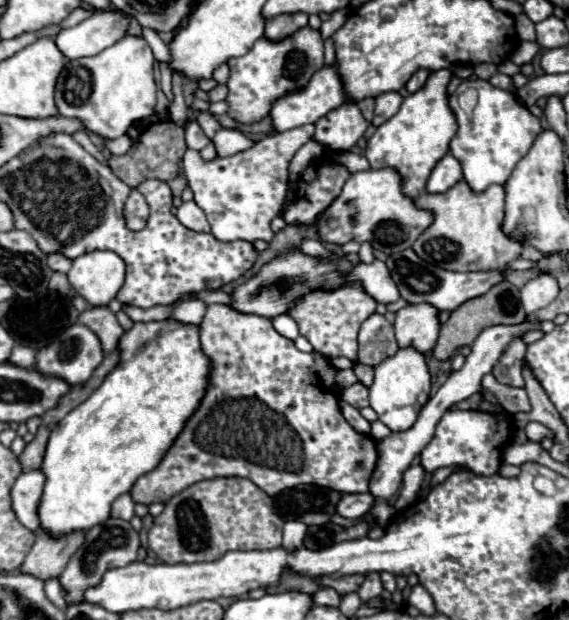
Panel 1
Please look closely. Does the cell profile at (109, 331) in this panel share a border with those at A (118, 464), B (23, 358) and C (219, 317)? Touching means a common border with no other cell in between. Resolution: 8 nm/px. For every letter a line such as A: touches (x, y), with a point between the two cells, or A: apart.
A: touches (119, 340)
B: apart
C: apart

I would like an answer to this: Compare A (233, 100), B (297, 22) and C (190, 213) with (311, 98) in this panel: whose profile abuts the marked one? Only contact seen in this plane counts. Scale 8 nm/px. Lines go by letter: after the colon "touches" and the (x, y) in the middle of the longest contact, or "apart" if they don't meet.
A: touches (293, 91)
B: apart
C: apart

